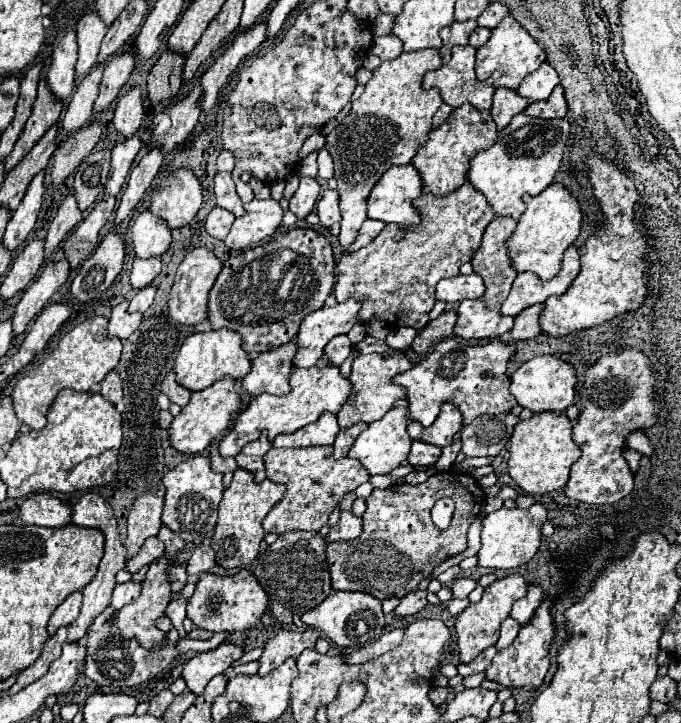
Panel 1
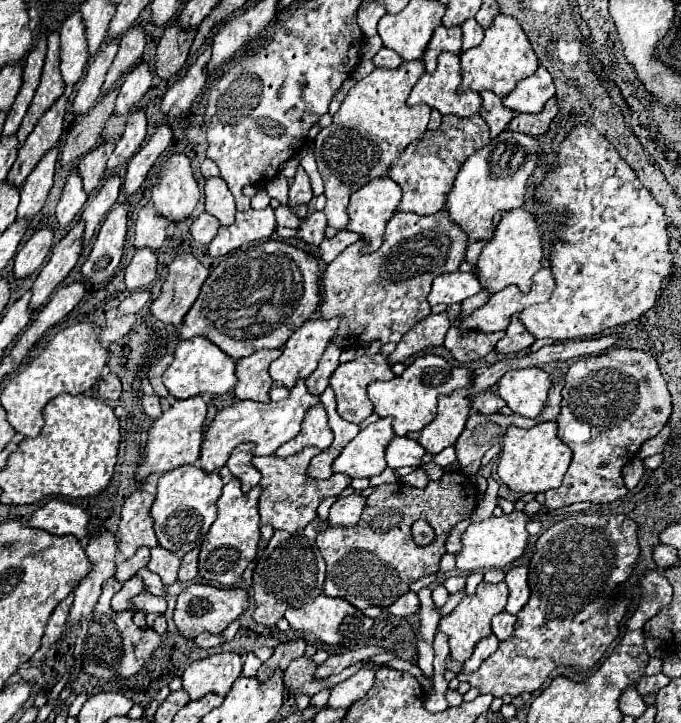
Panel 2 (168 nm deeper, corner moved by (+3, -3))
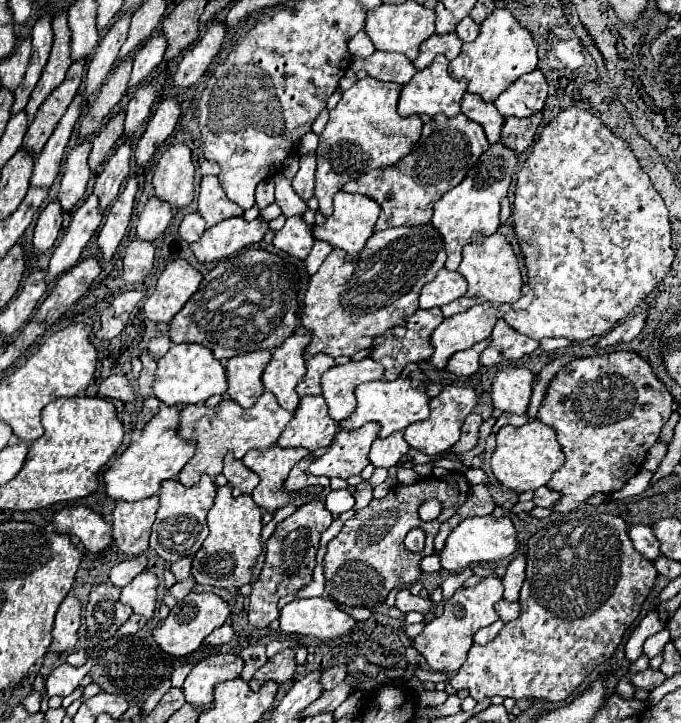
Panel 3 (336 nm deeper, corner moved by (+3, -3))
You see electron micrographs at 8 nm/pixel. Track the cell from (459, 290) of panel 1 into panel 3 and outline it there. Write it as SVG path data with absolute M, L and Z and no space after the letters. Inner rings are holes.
M443 268L441 272L437 272L435 280L425 284L425 288L421 290L419 306L421 308L443 306L461 298L465 292L467 292L467 282L463 280L463 276Z

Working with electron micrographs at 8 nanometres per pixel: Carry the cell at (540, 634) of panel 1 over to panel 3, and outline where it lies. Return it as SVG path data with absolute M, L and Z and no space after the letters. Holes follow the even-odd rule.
M577 510L577 512L567 512L567 514L551 514L551 520L549 524L545 524L539 532L535 532L531 538L529 538L529 550L527 550L527 576L525 576L525 582L523 582L523 588L521 588L521 598L519 598L519 604L521 604L521 614L517 620L513 620L513 624L505 624L503 630L499 632L499 636L495 640L491 640L489 644L485 646L477 646L473 644L471 650L469 650L469 656L465 660L465 664L457 670L457 674L453 676L453 680L449 680L445 673L426 671L421 667L417 667L413 670L413 677L417 678L421 682L431 681L433 683L451 682L451 686L455 690L461 690L461 688L467 688L469 694L481 702L483 698L491 698L495 694L499 696L509 696L509 698L545 698L545 700L551 700L551 702L559 702L559 700L565 700L593 670L595 666L603 664L607 658L613 656L615 648L619 646L621 642L621 636L623 632L631 626L631 622L639 616L641 612L641 606L643 606L643 600L649 596L653 584L655 584L655 578L657 578L657 570L655 566L645 558L641 556L635 546L631 544L631 538L629 538L629 528L627 528L627 522L621 518L621 516L611 516L611 514L603 514L603 512L595 512L595 510Z

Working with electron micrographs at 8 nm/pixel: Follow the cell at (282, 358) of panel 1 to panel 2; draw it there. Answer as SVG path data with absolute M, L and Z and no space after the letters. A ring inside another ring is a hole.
M257 350L249 358L241 358L235 364L237 386L233 388L235 398L269 402L269 364L279 356L279 350Z

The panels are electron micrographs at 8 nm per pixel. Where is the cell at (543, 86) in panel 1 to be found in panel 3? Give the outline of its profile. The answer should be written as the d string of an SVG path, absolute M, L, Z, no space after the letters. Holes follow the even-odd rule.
M535 68L533 72L521 76L513 86L509 86L495 100L495 106L505 118L507 116L527 118L543 110L545 100L547 100L547 90L549 90L549 84L543 72Z

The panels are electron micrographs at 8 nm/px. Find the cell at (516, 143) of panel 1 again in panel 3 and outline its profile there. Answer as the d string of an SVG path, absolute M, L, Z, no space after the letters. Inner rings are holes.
M493 144L487 152L481 154L477 164L467 172L467 176L449 192L445 192L437 204L435 204L435 214L433 214L433 226L441 232L443 242L445 242L445 252L447 252L447 270L457 270L461 264L461 250L465 244L469 244L473 232L483 232L483 234L493 234L499 228L499 210L501 210L501 200L509 196L509 186L513 176L507 174L507 170L517 168L517 152L507 148L505 144Z

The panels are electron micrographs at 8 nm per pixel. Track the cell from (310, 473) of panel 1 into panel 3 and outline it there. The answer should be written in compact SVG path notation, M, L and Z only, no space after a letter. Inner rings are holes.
M279 446L269 448L269 452L257 452L257 450L253 450L253 452L249 452L249 454L243 456L243 464L245 464L249 470L253 470L255 474L259 474L259 478L261 478L261 482L257 484L257 488L255 488L253 494L251 494L253 500L255 500L255 504L257 504L259 508L263 508L263 510L269 512L269 514L275 514L275 510L279 510L279 508L287 506L287 504L291 504L291 502L293 502L295 498L299 498L299 496L309 496L309 494L317 494L317 492L323 490L321 486L309 486L309 488L297 490L297 492L287 492L287 490L285 490L285 480L287 480L291 468L293 468L299 460L303 460L305 456L309 456L309 450L305 450L305 448L279 448Z

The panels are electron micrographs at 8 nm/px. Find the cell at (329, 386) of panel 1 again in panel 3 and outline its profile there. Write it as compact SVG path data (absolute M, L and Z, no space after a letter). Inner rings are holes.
M265 392L251 408L243 408L227 398L221 400L215 408L205 408L203 404L185 406L181 410L179 432L187 440L197 440L197 450L195 456L181 470L179 480L185 486L193 486L197 484L201 474L209 474L211 478L215 478L223 470L223 458L227 452L233 452L235 458L243 458L249 450L269 450L293 416L293 412L287 412L279 406L277 398L271 392Z

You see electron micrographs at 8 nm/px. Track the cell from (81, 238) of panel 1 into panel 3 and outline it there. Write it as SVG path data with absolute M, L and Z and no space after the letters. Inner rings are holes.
M131 140L123 142L115 154L111 154L103 166L103 172L95 176L95 194L99 198L99 208L105 210L119 194L123 180L129 174L131 160Z

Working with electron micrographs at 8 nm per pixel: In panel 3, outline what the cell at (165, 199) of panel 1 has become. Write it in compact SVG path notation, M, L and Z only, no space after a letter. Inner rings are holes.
M175 144L163 152L153 174L155 196L173 208L185 208L193 200L193 174L191 150L185 144Z

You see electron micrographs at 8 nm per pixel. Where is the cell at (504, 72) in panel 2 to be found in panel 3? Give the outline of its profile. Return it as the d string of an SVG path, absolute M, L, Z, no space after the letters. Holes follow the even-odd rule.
M495 10L485 22L481 24L479 36L463 44L459 56L451 60L449 74L453 78L465 78L469 82L467 92L479 94L485 102L495 102L497 96L507 90L521 74L533 72L537 66L537 46L531 34L519 26L509 10Z

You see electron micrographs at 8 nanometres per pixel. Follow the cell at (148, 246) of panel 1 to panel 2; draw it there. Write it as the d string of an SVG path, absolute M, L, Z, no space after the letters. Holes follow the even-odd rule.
M153 204L143 206L135 220L135 246L137 248L147 246L153 252L157 252L167 238L167 226L169 226L169 220L161 216L153 208Z

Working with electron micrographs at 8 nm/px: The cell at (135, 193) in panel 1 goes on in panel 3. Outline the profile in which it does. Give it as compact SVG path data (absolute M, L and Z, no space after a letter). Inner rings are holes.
M167 98L157 106L157 110L155 110L153 118L149 120L147 130L141 136L141 140L137 142L137 148L133 154L137 168L143 168L151 160L155 150L171 136L175 124L179 120L179 114L181 114L181 110L179 110L179 104L175 98Z

